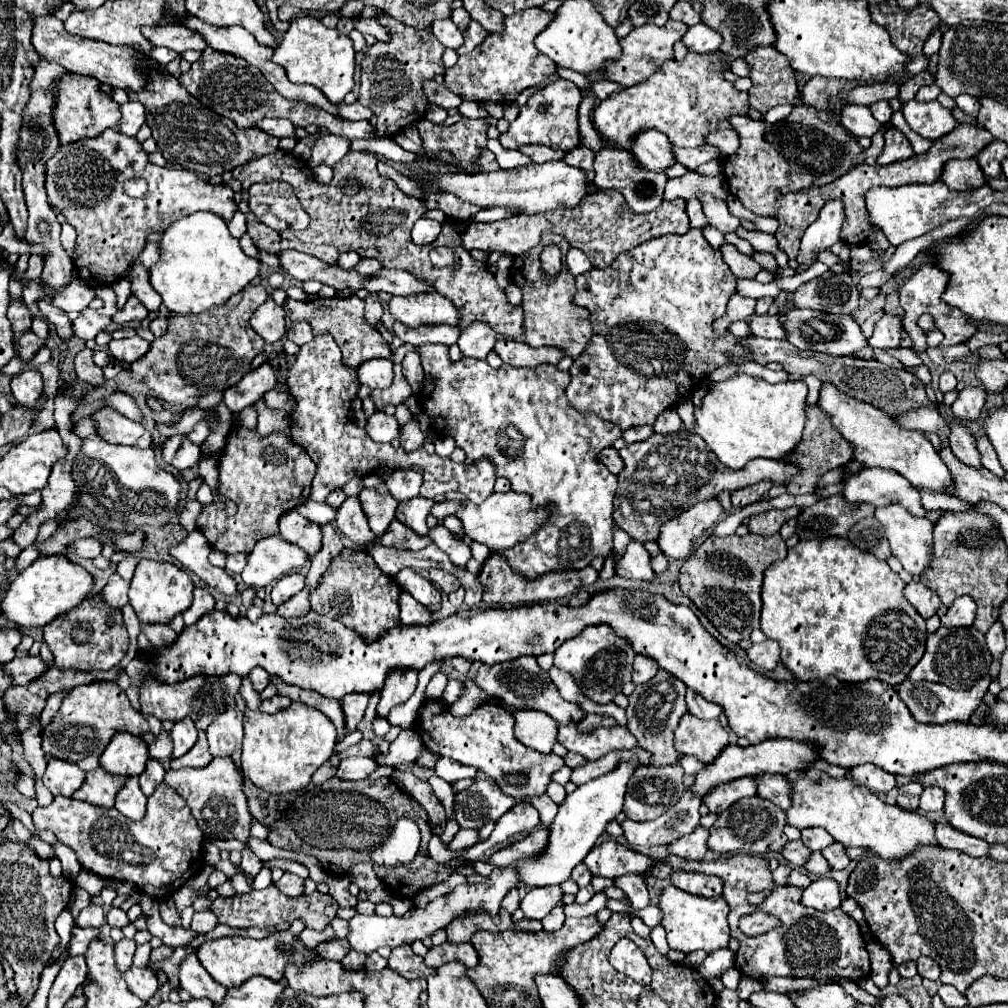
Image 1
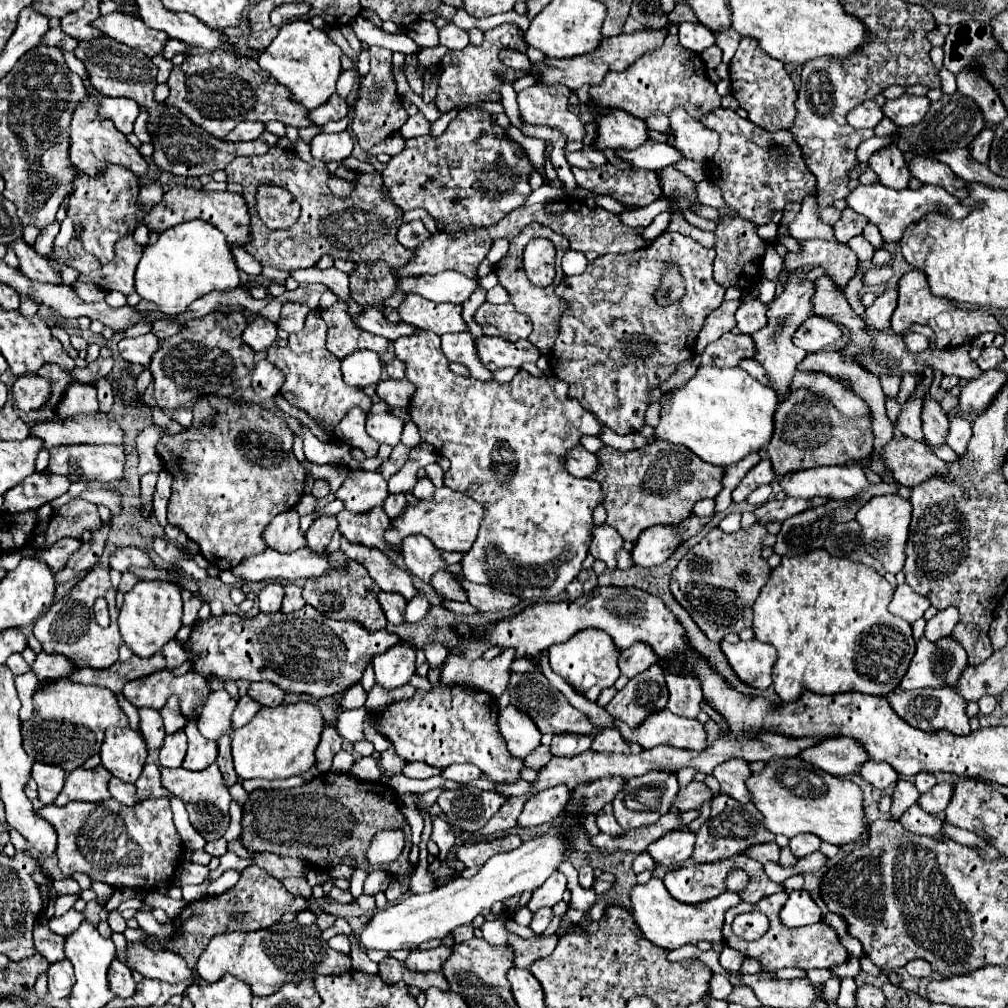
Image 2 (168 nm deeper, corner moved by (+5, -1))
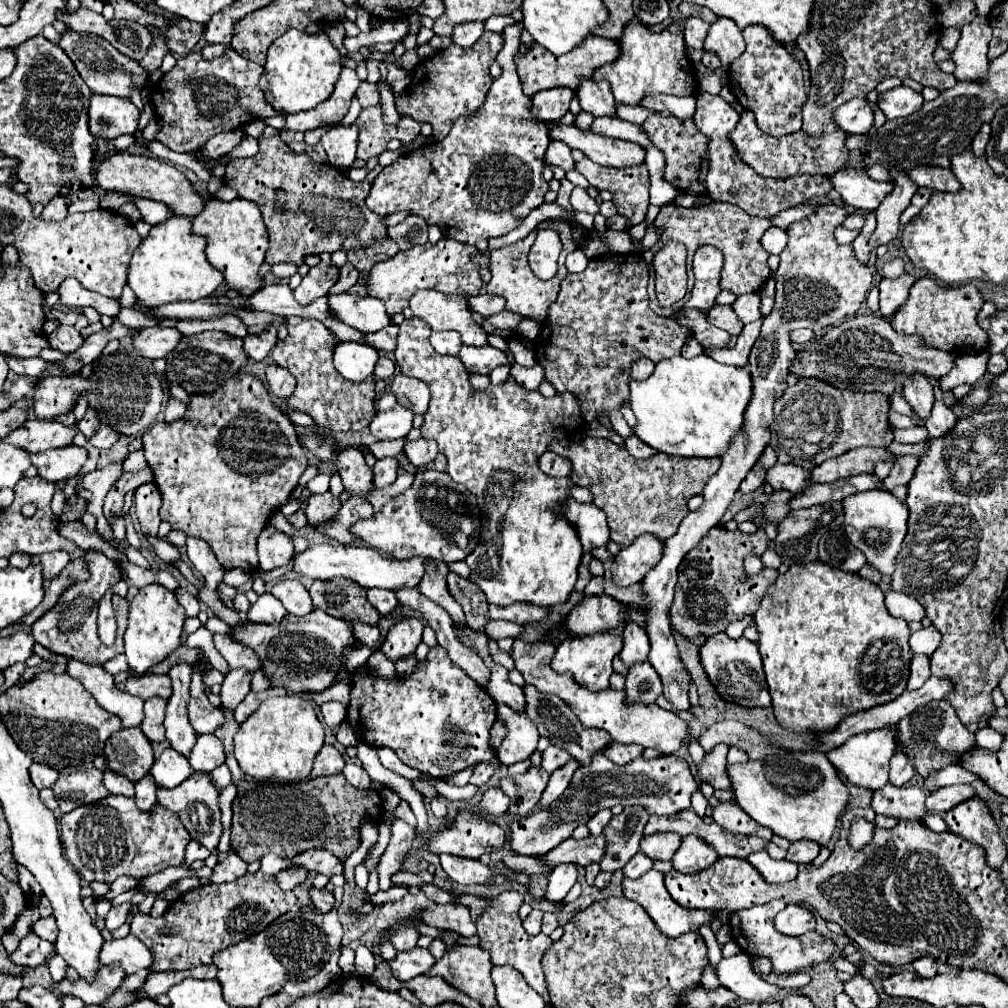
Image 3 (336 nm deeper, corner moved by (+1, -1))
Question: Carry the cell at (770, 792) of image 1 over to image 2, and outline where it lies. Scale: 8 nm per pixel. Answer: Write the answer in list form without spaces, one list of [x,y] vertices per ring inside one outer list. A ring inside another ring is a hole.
[[[728,759],[724,761],[722,765],[718,765],[712,775],[718,779],[720,783],[720,789],[724,795],[730,795],[732,799],[740,801],[740,803],[748,803],[750,801],[750,795],[748,795],[748,789],[746,789],[746,779],[750,775],[750,767],[744,759]]]

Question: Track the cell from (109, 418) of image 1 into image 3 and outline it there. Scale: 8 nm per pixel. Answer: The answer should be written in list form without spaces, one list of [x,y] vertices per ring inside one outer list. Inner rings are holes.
[[[26,421],[16,429],[16,433],[10,433],[4,441],[12,445],[20,445],[22,449],[28,449],[30,453],[42,453],[56,447],[66,447],[74,441],[74,435],[78,433],[76,425],[62,425],[58,421]]]

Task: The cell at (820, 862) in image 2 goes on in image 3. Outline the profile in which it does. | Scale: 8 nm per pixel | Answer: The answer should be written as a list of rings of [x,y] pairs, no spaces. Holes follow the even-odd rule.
[[[758,851],[752,853],[752,857],[748,857],[748,861],[764,875],[766,881],[770,883],[786,883],[790,879],[794,879],[798,875],[798,865],[790,863],[790,861],[776,861],[772,859],[766,851]]]

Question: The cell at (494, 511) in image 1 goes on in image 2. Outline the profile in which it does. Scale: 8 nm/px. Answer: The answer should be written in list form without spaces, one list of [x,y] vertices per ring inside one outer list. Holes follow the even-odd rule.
[[[440,487],[432,493],[430,499],[418,499],[416,505],[408,503],[404,513],[396,517],[396,521],[392,521],[390,529],[384,533],[384,539],[386,539],[388,549],[398,551],[398,553],[402,553],[402,539],[408,535],[424,535],[434,543],[436,549],[442,549],[442,551],[466,553],[476,541],[482,513],[484,513],[482,505],[476,503],[474,499],[466,497],[460,491]]]

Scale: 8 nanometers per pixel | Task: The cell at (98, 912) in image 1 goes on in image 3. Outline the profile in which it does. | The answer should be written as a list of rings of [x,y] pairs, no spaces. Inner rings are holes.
[[[46,917],[46,919],[40,919],[32,925],[32,931],[38,935],[38,937],[44,937],[48,939],[50,943],[56,943],[56,921],[54,917]]]

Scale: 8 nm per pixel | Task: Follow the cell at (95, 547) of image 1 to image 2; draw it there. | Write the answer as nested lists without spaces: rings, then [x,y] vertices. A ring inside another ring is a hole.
[[[64,537],[64,541],[56,541],[56,545],[50,545],[44,553],[38,553],[38,559],[46,561],[46,565],[52,569],[52,573],[64,569],[68,557],[80,547],[80,539]]]

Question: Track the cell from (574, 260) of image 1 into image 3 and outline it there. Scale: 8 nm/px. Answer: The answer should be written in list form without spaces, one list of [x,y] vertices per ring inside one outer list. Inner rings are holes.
[[[580,249],[572,251],[572,253],[566,257],[566,269],[568,269],[568,273],[580,273],[586,265],[588,265],[588,259],[584,257],[584,253],[582,253]]]

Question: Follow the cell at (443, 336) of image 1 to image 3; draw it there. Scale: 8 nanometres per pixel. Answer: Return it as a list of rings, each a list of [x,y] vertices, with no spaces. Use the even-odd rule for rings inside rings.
[[[350,293],[332,295],[328,299],[330,299],[330,309],[338,315],[338,319],[362,333],[380,331],[392,325],[392,319],[388,317],[386,307],[380,299],[354,297]]]

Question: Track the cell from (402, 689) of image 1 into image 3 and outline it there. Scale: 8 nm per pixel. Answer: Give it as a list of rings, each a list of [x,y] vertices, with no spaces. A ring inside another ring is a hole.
[[[400,619],[390,627],[380,651],[394,663],[414,655],[422,641],[422,627],[420,619]]]

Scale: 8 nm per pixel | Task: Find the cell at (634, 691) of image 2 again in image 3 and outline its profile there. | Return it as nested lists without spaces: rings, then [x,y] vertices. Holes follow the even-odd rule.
[[[644,661],[628,671],[624,691],[626,691],[626,705],[634,703],[650,705],[662,695],[662,683],[654,667],[648,661]]]

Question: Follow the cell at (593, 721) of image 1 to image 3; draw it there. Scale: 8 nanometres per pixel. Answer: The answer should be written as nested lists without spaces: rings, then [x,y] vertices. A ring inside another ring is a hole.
[[[548,745],[548,749],[546,749],[542,755],[544,755],[542,767],[544,767],[548,773],[560,769],[562,765],[566,765],[566,763],[572,759],[564,749],[558,749],[556,745]]]

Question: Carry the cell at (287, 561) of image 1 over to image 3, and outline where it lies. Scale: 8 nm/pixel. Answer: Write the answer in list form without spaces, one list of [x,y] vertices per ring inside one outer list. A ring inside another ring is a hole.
[[[314,545],[306,551],[292,557],[292,571],[310,579],[334,579],[334,577],[346,577],[350,581],[356,581],[364,587],[382,587],[382,589],[398,589],[402,585],[416,587],[420,579],[424,577],[424,557],[416,557],[410,561],[398,561],[398,559],[386,559],[372,547],[348,547],[348,545]]]

